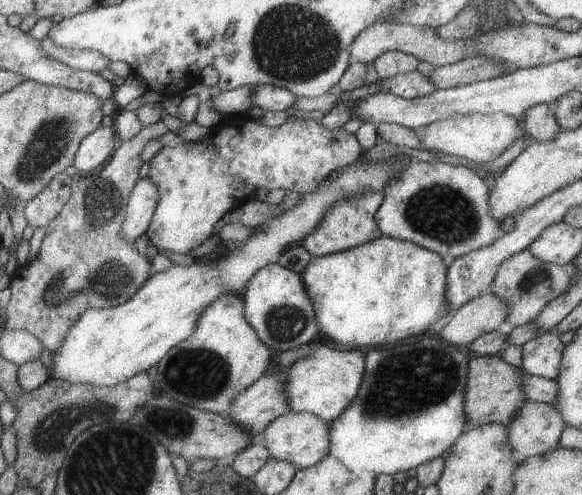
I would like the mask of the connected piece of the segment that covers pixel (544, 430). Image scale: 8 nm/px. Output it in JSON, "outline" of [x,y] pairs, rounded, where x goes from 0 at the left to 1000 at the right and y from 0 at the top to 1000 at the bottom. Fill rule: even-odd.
{"outline":[[[904,806],[869,863],[883,919],[899,927],[962,903],[962,877],[973,861],[952,818]]]}

